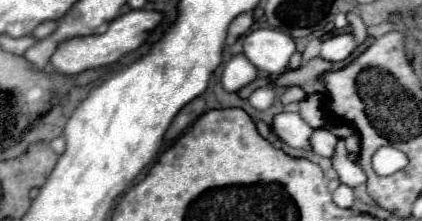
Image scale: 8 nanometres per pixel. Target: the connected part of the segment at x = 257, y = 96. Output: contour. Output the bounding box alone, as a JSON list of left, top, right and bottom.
[248,86,276,110]

